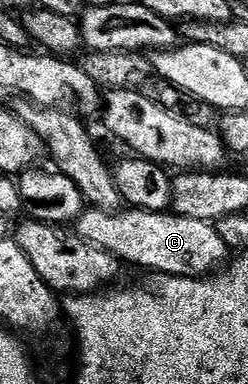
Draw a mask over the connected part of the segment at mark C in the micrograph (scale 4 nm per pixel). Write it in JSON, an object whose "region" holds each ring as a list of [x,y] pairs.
{"region":[[[84,210],[77,220],[77,234],[85,241],[113,253],[124,264],[148,267],[159,275],[187,275],[190,279],[210,276],[228,262],[229,248],[217,233],[215,224],[193,221],[167,211]]]}

